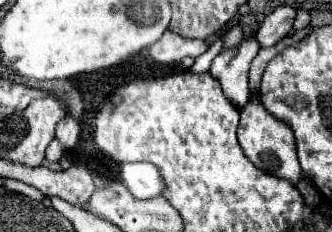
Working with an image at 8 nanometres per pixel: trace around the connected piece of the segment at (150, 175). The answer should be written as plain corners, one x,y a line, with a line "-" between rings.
125,163
121,165
121,181
137,199
151,199
163,195
163,179
151,163

